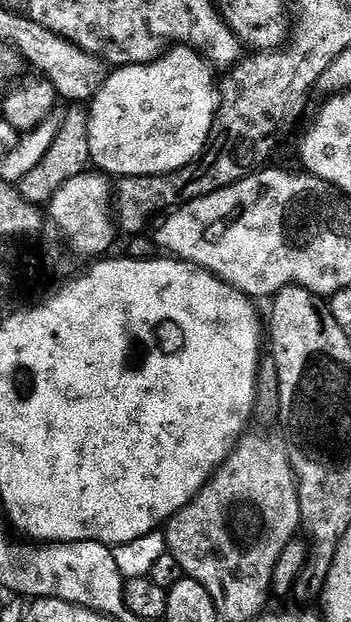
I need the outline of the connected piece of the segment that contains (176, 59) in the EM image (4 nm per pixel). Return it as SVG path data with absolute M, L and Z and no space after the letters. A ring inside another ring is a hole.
M176 46L164 53L159 60L152 64L125 64L117 67L109 75L108 80L97 94L90 101L90 111L88 113L89 142L91 163L95 165L101 173L107 174L112 178L121 178L125 176L144 176L144 175L166 175L176 172L188 164L195 164L204 156L213 138L212 128L215 126L216 112L219 110L221 89L216 82L217 73L213 65L209 64L205 57L201 56L195 49L187 46Z

